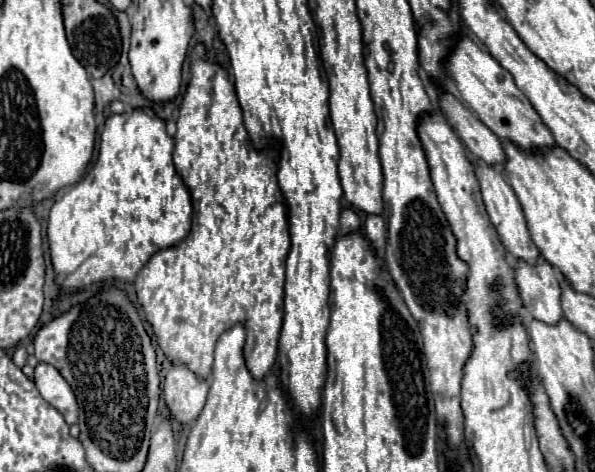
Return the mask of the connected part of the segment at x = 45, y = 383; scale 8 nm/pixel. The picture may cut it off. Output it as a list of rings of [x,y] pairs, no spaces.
[[[37,364],[35,368],[35,386],[39,394],[63,414],[67,424],[77,422],[77,400],[73,396],[73,390],[65,382],[65,378],[53,368],[51,364]]]

